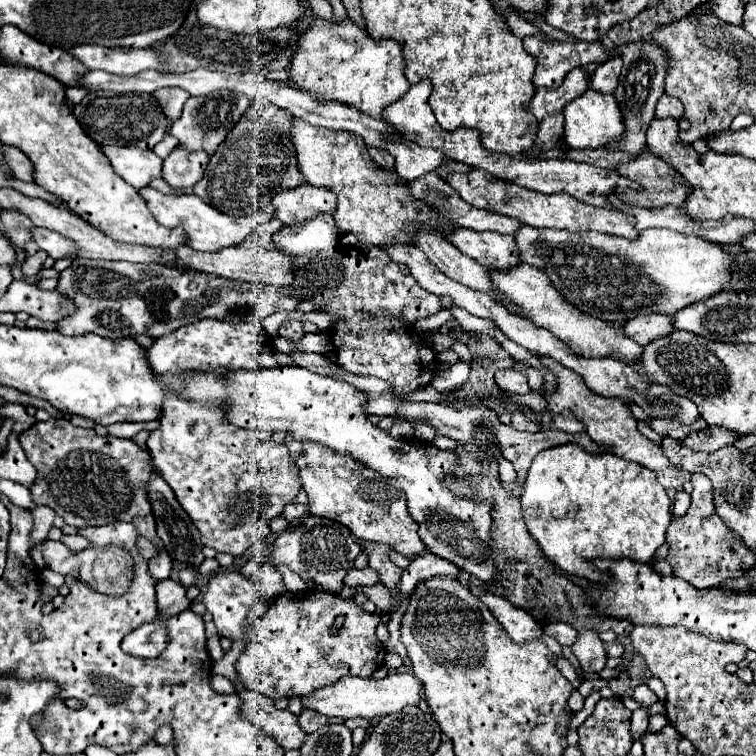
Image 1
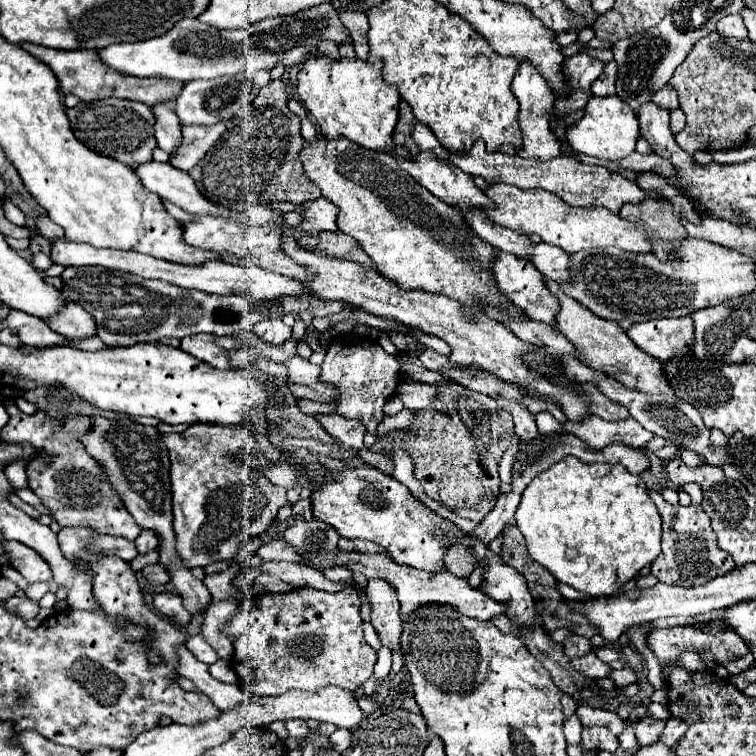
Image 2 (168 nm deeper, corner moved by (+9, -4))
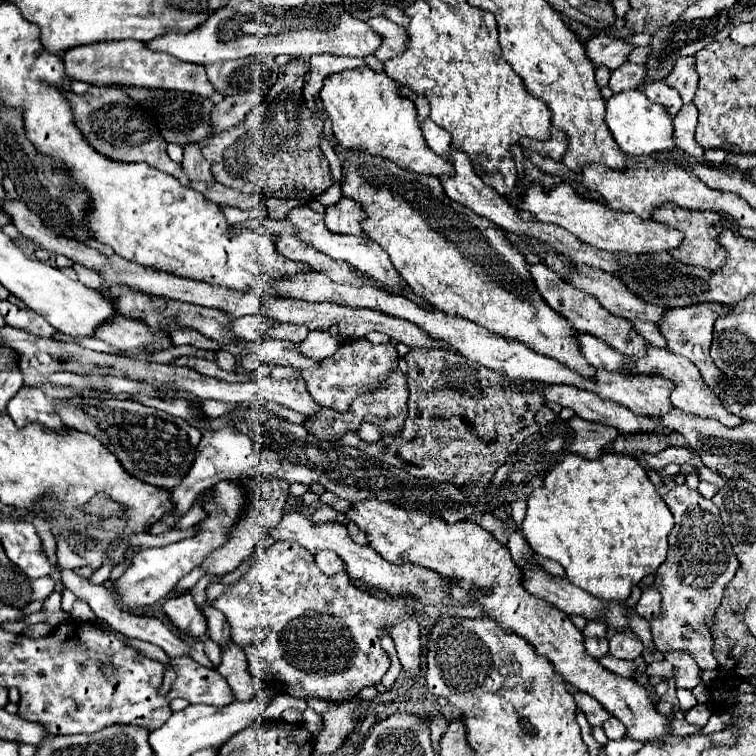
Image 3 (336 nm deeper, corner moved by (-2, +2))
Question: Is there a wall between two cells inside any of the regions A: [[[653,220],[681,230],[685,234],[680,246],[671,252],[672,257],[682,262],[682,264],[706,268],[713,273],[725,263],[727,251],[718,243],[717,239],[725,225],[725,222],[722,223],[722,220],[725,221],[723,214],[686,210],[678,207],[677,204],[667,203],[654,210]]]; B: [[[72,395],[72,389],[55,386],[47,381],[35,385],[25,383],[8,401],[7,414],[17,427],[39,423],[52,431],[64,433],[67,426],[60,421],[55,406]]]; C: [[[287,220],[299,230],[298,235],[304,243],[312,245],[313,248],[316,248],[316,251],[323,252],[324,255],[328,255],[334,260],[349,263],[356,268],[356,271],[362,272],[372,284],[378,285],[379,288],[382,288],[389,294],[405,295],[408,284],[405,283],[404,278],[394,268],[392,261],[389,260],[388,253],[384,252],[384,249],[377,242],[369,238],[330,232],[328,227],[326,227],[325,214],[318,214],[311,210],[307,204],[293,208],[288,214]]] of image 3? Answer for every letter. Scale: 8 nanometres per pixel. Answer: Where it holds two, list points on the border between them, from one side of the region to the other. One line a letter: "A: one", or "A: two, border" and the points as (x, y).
A: one
B: one
C: one

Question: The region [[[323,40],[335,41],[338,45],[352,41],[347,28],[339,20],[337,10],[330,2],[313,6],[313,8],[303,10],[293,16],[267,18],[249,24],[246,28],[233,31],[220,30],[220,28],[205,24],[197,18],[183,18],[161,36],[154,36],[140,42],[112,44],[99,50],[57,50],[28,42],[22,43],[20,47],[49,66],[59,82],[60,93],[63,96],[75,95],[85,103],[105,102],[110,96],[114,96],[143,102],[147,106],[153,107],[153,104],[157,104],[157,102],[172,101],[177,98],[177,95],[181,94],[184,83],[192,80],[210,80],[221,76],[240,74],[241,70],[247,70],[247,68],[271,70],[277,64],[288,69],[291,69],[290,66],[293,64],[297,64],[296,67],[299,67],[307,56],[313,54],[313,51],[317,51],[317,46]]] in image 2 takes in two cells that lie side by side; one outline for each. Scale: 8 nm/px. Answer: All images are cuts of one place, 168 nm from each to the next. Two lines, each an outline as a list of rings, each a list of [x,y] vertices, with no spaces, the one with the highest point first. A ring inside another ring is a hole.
[[[330,2],[313,6],[293,16],[267,18],[233,31],[220,30],[197,18],[183,18],[161,36],[140,42],[112,44],[99,49],[98,57],[120,74],[167,78],[186,83],[240,74],[241,70],[247,68],[271,70],[277,64],[288,69],[293,64],[299,67],[307,56],[317,51],[317,46],[323,40],[335,41],[338,45],[352,41]]]
[[[28,42],[22,43],[20,47],[22,50],[29,52],[31,56],[37,57],[40,62],[44,62],[46,66],[49,66],[59,82],[60,93],[63,96],[75,95],[85,103],[105,102],[110,96],[114,96],[143,102],[147,106],[153,107],[153,104],[157,104],[157,102],[172,101],[177,98],[184,86],[184,83],[178,82],[178,80],[158,77],[143,78],[120,74],[120,72],[112,70],[104,62],[101,62],[96,49],[57,50]]]

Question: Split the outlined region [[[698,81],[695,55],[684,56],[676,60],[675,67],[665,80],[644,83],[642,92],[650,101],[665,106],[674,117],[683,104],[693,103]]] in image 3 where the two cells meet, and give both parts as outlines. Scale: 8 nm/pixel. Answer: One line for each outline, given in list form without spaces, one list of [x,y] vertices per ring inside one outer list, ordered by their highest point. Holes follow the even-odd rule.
[[[695,55],[684,56],[676,60],[675,67],[666,76],[665,81],[666,85],[678,91],[683,104],[693,103],[699,81]]]
[[[652,80],[651,83],[644,83],[642,92],[650,101],[665,106],[671,117],[674,117],[683,106],[678,91],[666,85],[665,80]]]

